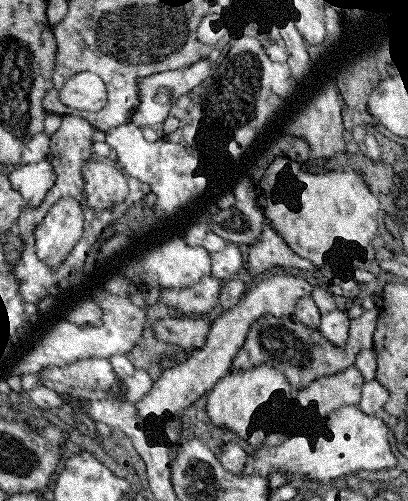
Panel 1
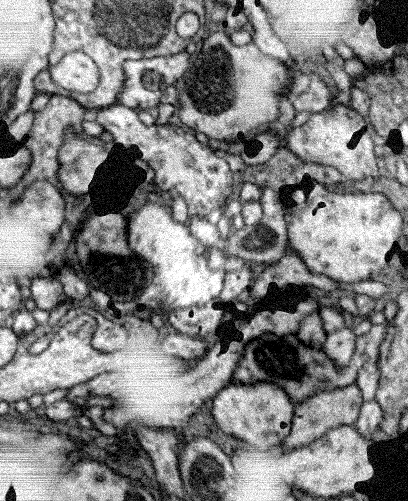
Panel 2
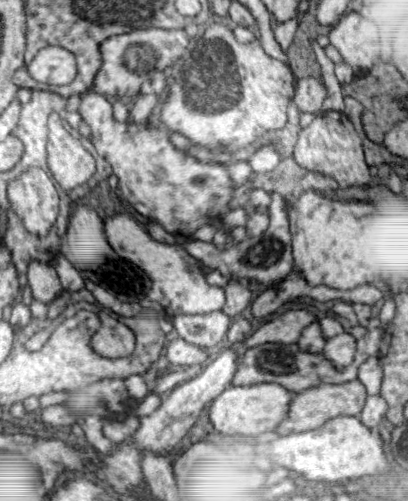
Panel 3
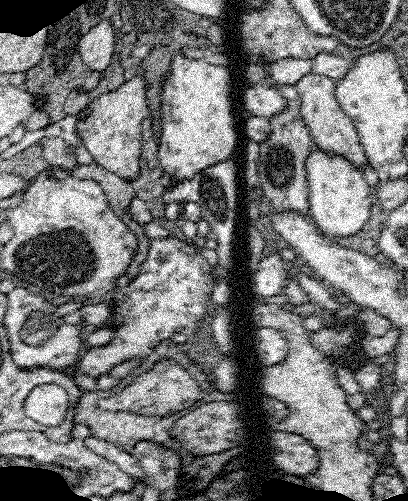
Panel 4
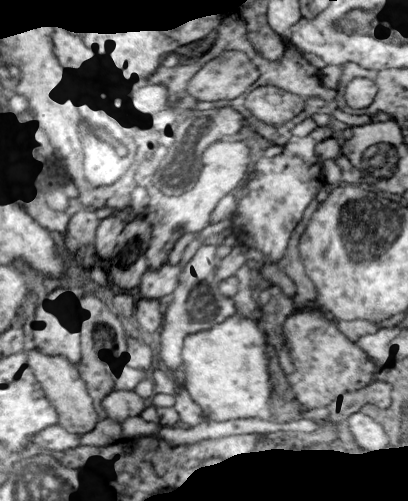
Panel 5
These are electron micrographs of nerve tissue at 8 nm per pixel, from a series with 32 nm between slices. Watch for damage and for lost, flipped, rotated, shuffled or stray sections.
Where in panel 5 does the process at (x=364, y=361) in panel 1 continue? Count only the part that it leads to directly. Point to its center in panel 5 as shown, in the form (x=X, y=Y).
(x=107, y=433)

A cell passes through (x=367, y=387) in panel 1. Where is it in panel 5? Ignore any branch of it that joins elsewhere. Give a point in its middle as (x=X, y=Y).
(x=55, y=439)

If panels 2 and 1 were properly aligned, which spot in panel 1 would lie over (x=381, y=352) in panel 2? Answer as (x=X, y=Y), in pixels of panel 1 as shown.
(x=374, y=338)

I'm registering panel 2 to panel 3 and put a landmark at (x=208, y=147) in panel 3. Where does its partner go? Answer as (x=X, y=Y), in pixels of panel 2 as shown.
(x=217, y=141)

